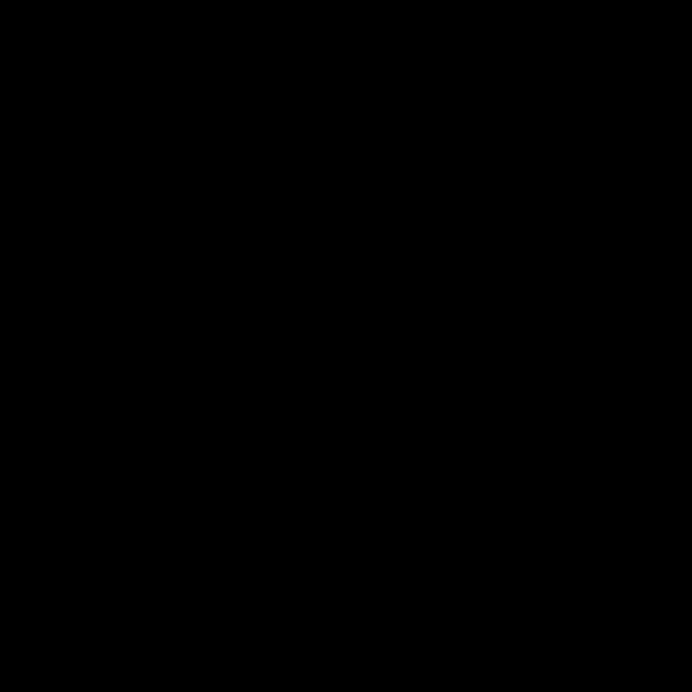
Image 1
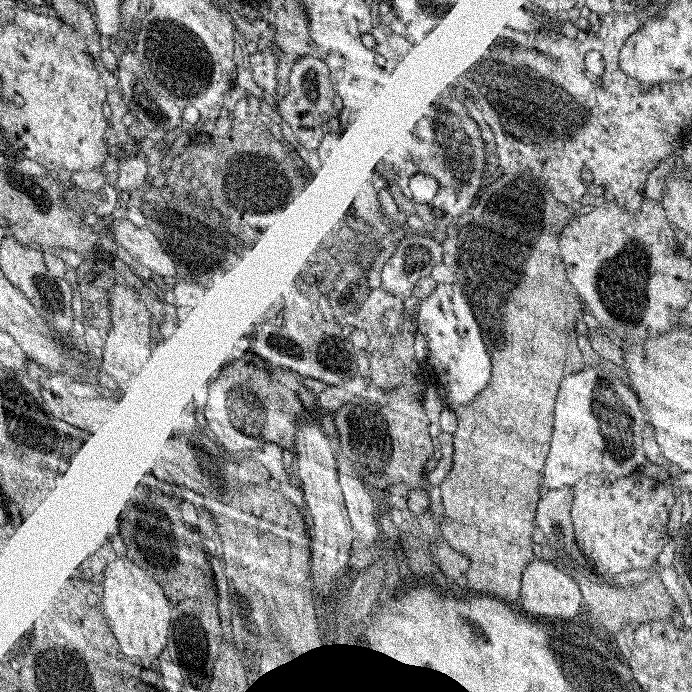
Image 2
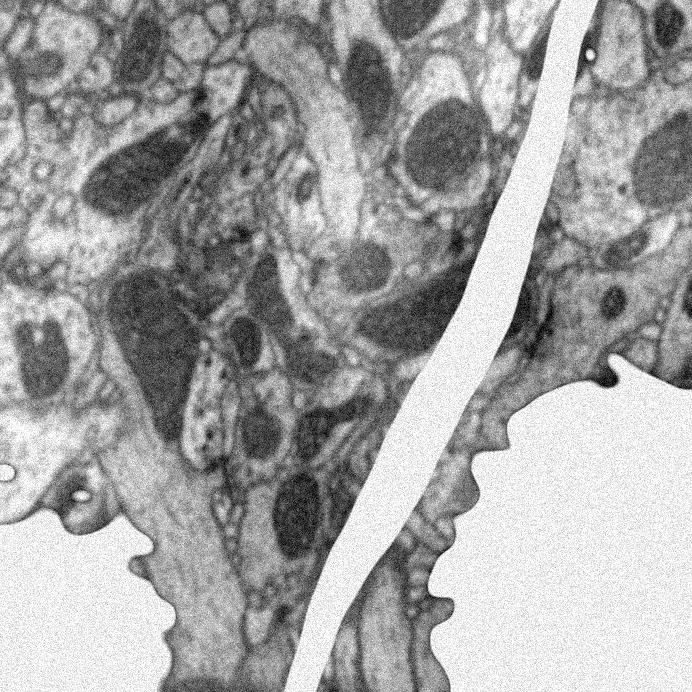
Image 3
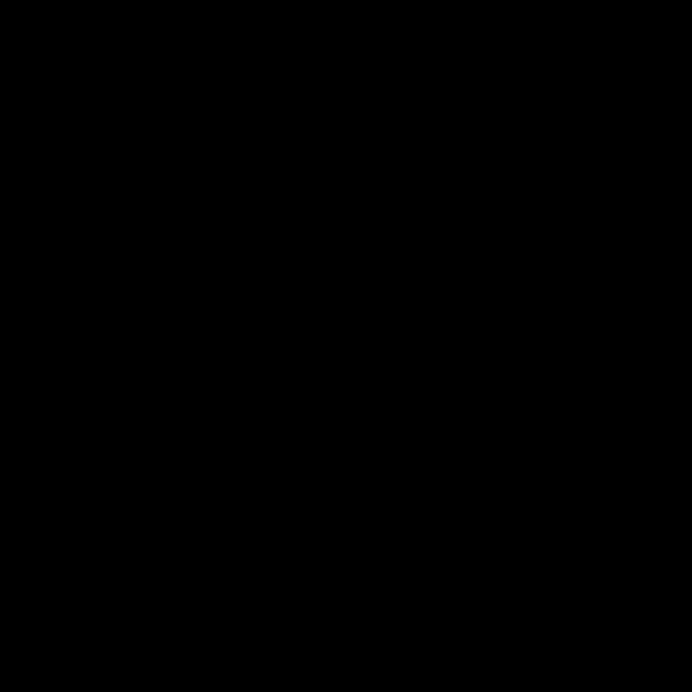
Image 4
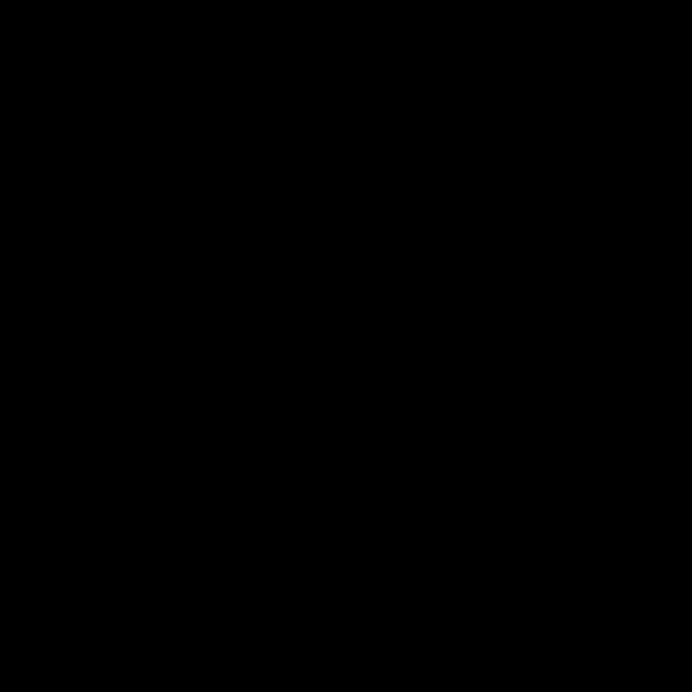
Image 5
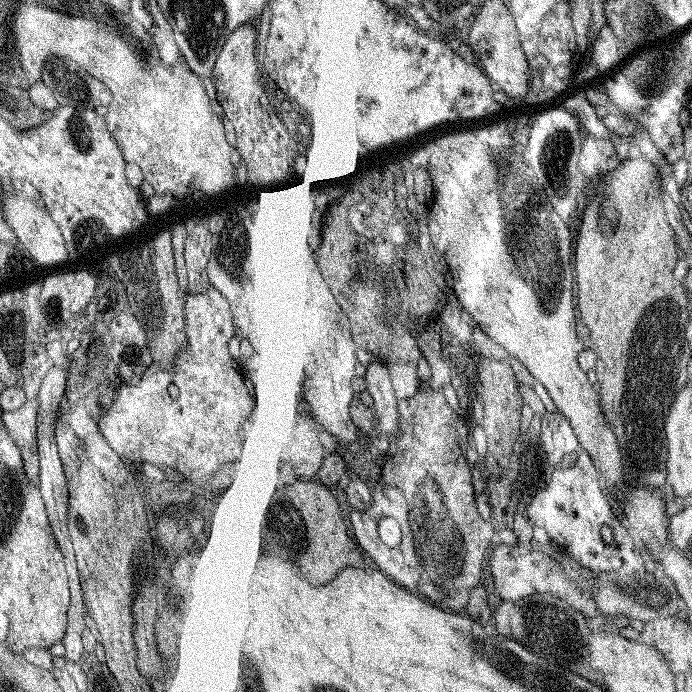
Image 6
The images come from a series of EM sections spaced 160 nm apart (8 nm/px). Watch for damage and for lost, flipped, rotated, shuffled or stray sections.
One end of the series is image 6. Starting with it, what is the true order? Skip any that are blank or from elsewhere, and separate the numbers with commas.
6, 2, 3

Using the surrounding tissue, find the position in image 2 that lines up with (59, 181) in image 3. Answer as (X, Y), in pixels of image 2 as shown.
(583, 93)

